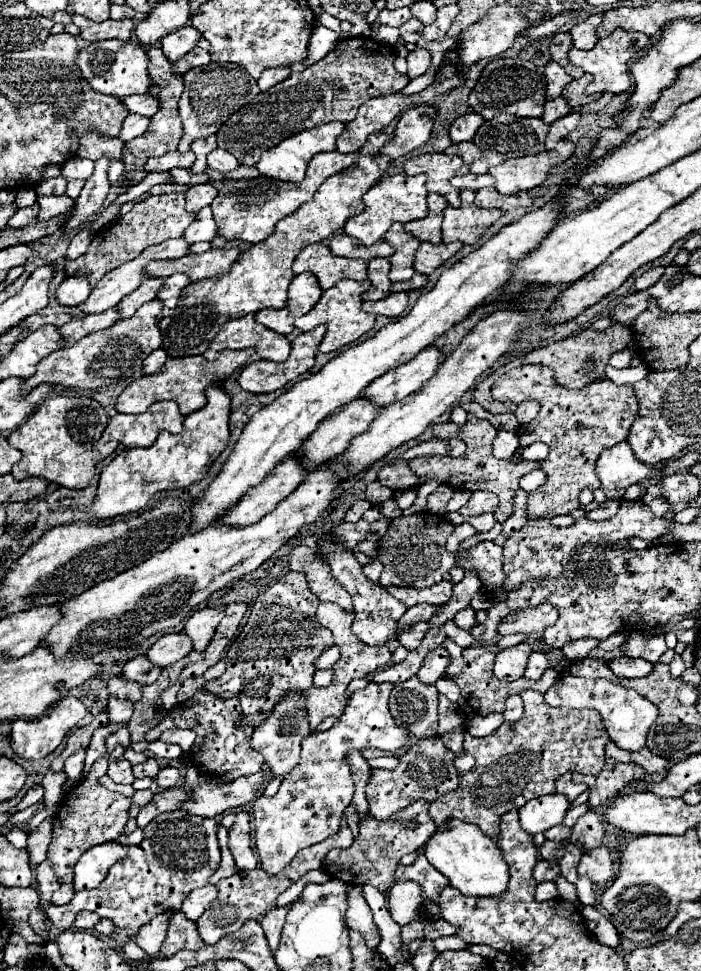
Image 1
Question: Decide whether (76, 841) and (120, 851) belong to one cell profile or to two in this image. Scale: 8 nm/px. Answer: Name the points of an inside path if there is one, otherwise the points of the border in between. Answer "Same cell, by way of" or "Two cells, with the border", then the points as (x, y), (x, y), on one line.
Two cells, with the border (76, 893), (73, 888), (73, 876), (75, 864), (77, 864), (79, 858), (97, 844), (106, 844), (107, 842), (114, 841)

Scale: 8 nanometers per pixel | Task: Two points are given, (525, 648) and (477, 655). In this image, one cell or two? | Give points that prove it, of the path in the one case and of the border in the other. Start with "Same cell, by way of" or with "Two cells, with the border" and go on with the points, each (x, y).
Two cells, with the border (496, 650), (496, 658), (494, 661), (493, 670), (495, 676), (497, 676), (499, 680), (512, 682), (521, 678), (521, 676), (524, 676)

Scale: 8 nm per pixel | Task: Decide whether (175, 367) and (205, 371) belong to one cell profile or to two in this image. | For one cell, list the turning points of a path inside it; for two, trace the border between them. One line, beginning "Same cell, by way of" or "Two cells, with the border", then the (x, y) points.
Same cell, by way of (190, 368)

